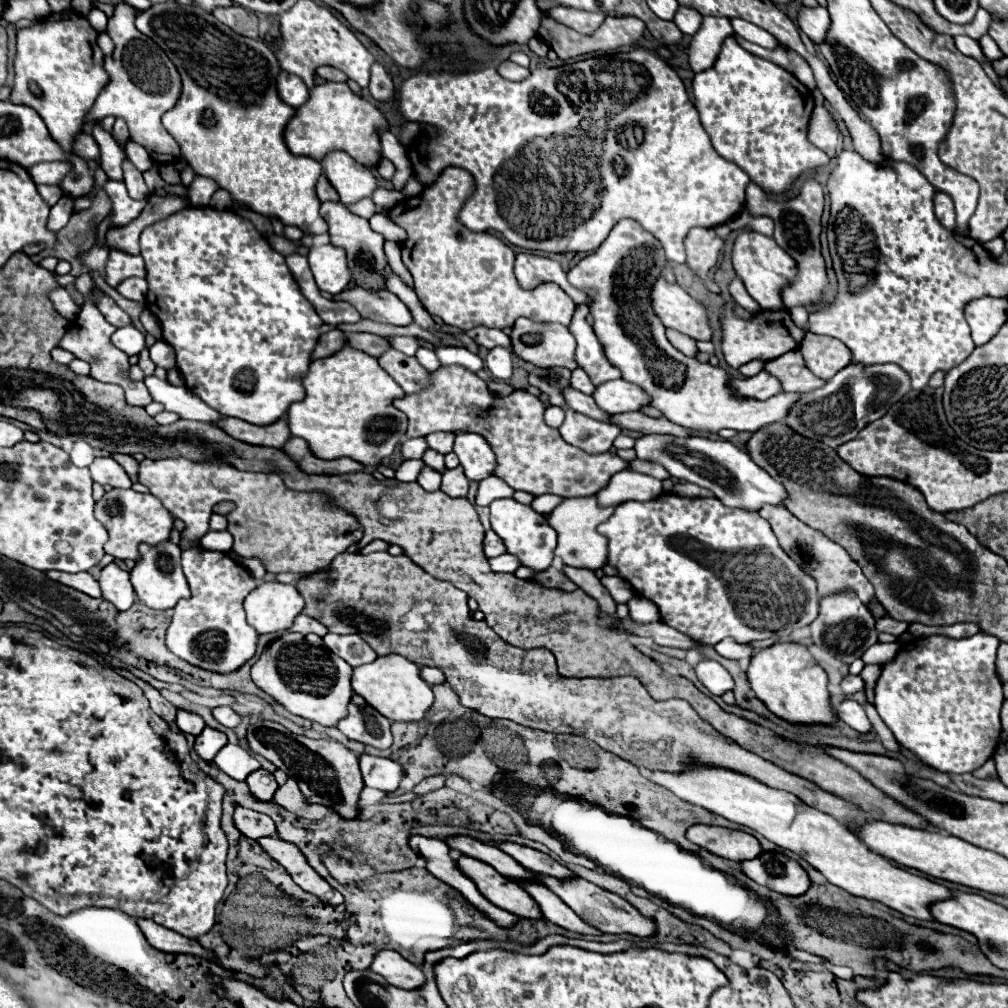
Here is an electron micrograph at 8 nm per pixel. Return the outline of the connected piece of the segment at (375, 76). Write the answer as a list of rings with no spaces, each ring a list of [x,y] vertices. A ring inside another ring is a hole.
[[[376,62],[372,66],[372,80],[370,80],[370,94],[376,100],[390,100],[394,96],[394,84],[386,70]]]

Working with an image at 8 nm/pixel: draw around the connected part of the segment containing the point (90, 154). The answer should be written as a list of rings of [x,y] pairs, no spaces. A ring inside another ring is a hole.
[[[78,132],[74,142],[72,142],[72,152],[84,160],[98,160],[100,150],[94,144],[94,138],[88,132]]]

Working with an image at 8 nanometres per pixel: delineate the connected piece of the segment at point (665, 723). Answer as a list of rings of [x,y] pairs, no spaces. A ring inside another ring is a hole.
[[[344,552],[334,558],[332,570],[338,572],[336,582],[328,582],[328,572],[316,572],[296,584],[306,600],[304,610],[334,634],[360,634],[378,656],[400,654],[418,666],[440,668],[446,674],[448,684],[460,696],[460,702],[470,710],[544,732],[584,736],[638,768],[682,772],[692,760],[702,766],[732,768],[734,772],[744,772],[754,780],[762,780],[762,784],[768,784],[770,788],[790,792],[804,800],[804,804],[820,808],[820,812],[830,814],[844,824],[862,826],[866,822],[864,810],[828,794],[810,780],[794,776],[744,750],[734,740],[716,732],[688,702],[678,698],[656,702],[634,676],[560,676],[550,650],[520,650],[504,642],[486,622],[472,620],[468,596],[462,590],[430,576],[408,556],[392,556],[388,552],[372,552],[368,556]],[[320,594],[324,594],[326,600],[318,600]],[[418,602],[430,602],[436,618],[426,630],[412,632],[404,628],[402,616]]]

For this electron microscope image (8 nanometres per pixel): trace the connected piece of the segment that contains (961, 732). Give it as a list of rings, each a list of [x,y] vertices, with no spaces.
[[[934,634],[934,636],[926,636],[926,638],[916,638],[914,642],[904,644],[900,648],[896,660],[886,664],[884,670],[882,670],[882,676],[876,684],[876,702],[874,702],[874,706],[880,714],[880,718],[884,720],[884,724],[892,730],[894,738],[900,742],[902,748],[908,748],[926,766],[930,766],[938,772],[946,772],[946,774],[974,772],[976,768],[980,768],[994,754],[998,738],[1000,738],[1000,730],[1002,730],[1002,726],[1000,726],[1000,708],[1002,708],[1002,702],[1004,702],[1002,682],[996,674],[996,650],[998,650],[998,646],[1000,646],[1000,640],[996,640],[996,636],[988,636],[988,634],[976,634],[972,638],[962,638],[962,640],[954,640],[954,638],[948,638],[948,636]]]

